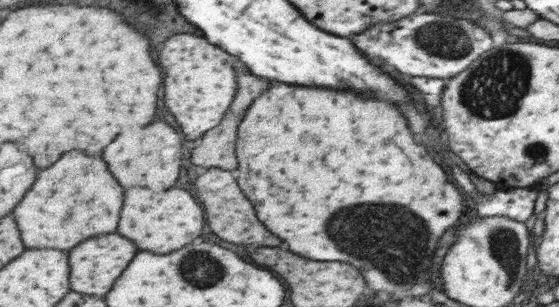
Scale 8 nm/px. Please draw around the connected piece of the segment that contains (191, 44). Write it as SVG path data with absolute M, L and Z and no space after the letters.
M192 34L170 36L164 42L164 48L158 52L158 62L164 68L166 108L170 106L172 116L188 140L202 138L206 130L218 126L230 108L236 94L236 72L230 60L234 58L228 52L208 44L206 38Z

